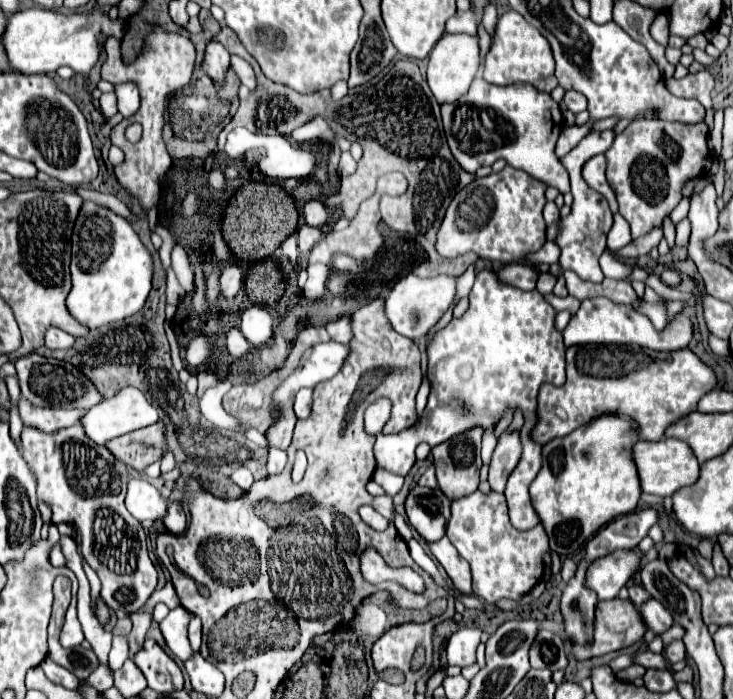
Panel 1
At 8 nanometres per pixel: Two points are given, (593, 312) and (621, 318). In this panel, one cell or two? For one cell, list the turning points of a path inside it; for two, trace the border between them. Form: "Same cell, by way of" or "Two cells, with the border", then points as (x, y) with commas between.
Same cell, by way of (607, 316)

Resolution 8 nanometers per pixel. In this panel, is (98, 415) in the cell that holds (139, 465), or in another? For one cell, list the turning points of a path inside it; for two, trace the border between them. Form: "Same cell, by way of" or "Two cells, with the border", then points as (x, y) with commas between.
Two cells, with the border (105, 446), (108, 441), (126, 435), (126, 433), (154, 425), (161, 418)

